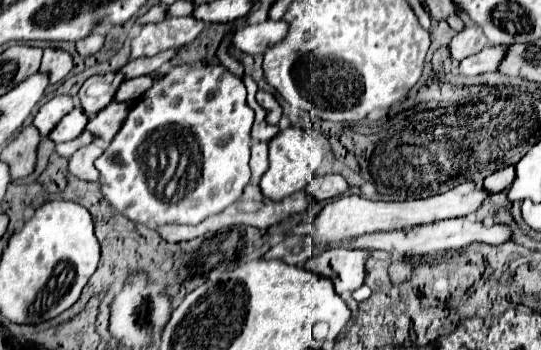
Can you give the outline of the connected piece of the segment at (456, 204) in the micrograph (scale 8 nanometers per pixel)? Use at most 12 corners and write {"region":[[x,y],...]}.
{"region":[[463,182],[411,202],[345,194],[313,220],[315,244],[461,218],[489,192]]}

